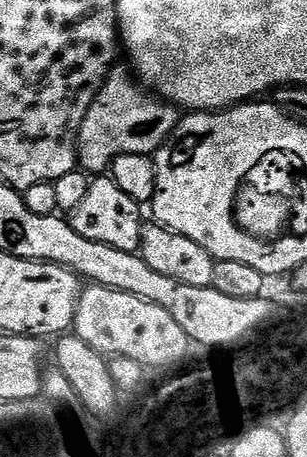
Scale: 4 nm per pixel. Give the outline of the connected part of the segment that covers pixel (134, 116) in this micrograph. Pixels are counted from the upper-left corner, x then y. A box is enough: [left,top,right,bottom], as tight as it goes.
[78,68,181,175]

